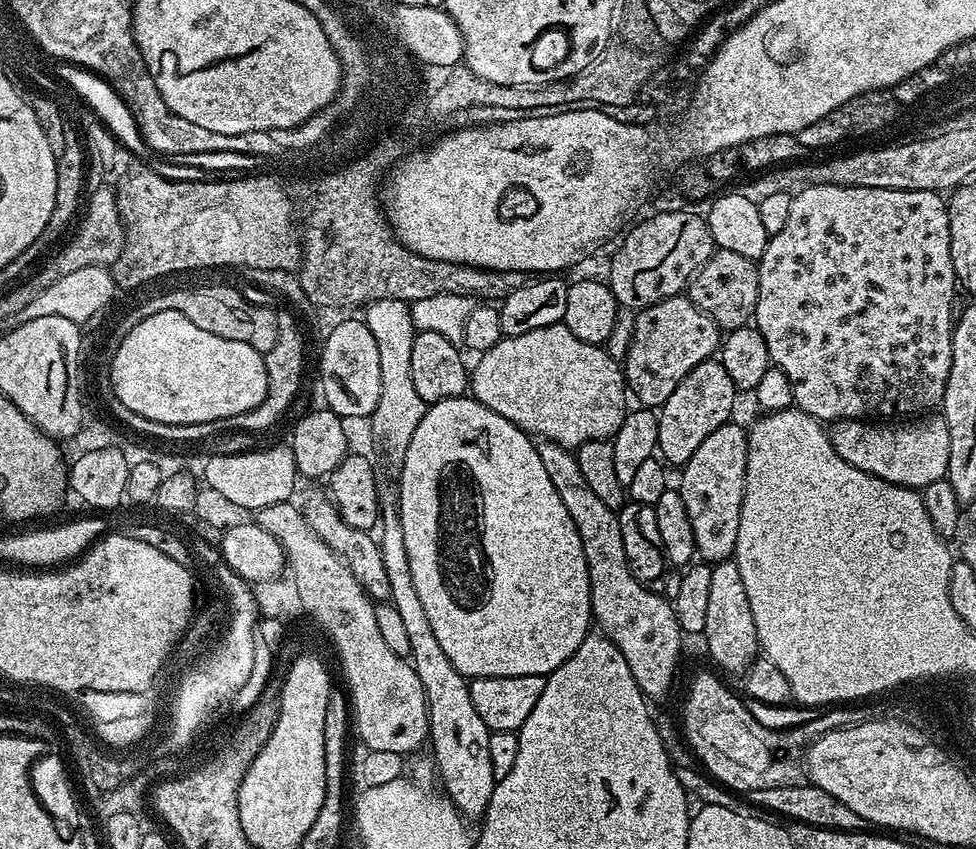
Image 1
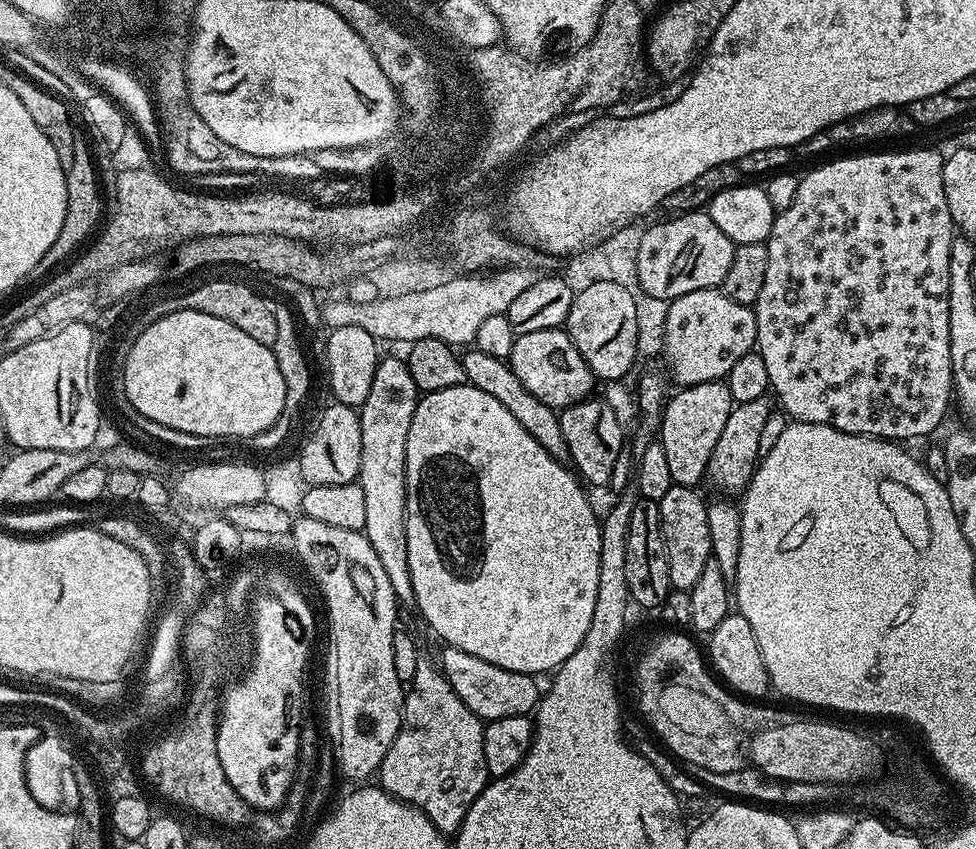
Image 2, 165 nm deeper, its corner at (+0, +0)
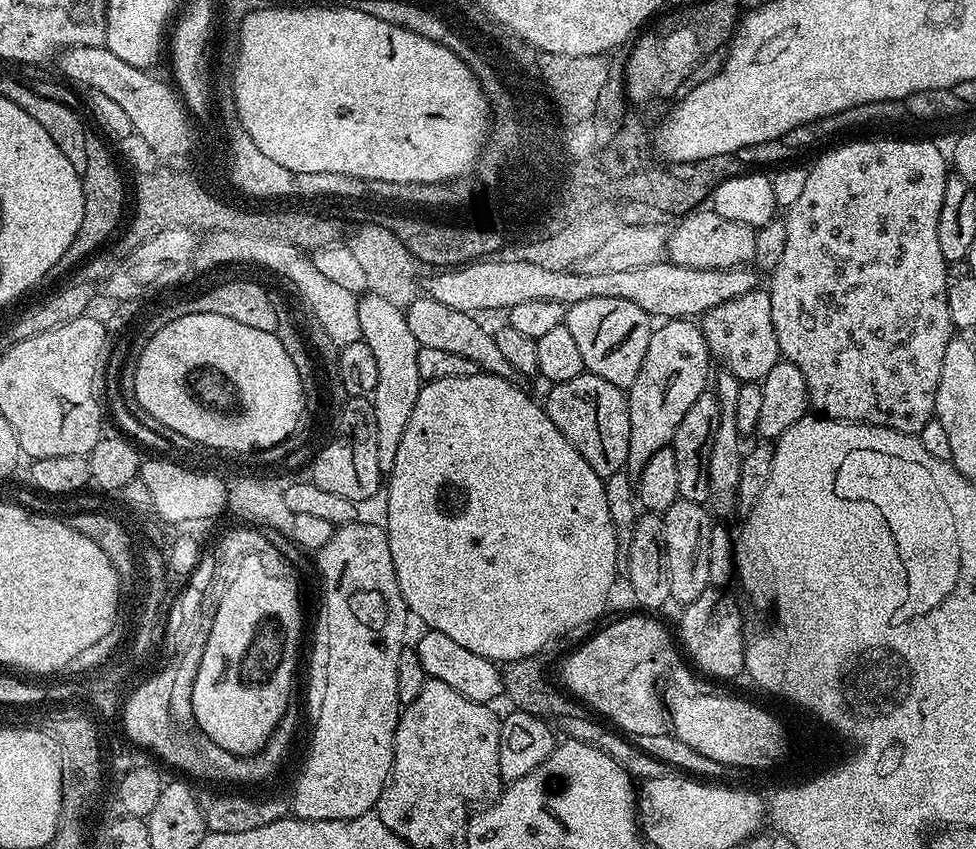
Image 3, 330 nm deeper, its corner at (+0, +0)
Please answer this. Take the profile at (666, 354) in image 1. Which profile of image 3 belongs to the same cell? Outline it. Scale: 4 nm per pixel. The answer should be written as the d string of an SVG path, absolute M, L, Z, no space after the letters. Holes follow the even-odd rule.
M757 290L754 292L747 292L742 294L738 298L730 298L730 302L722 302L720 306L714 306L708 312L705 312L702 319L699 321L699 326L702 331L704 331L704 337L708 343L708 350L713 361L720 360L719 367L726 371L729 371L730 374L734 375L741 382L760 382L763 381L763 378L766 374L770 374L770 370L777 362L782 359L780 355L780 347L778 346L778 334L774 334L774 318L770 318L770 298L768 297L767 291Z

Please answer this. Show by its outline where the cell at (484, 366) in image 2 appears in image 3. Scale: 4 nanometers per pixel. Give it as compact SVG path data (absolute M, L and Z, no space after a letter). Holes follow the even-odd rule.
M420 294L407 306L404 317L421 348L431 346L433 350L447 350L450 354L462 354L464 358L478 362L481 373L489 376L508 378L513 375L514 370L510 362L506 362L506 357L500 353L495 335L491 331L487 332L476 321L479 319L473 313L453 310L452 307L438 302L429 294Z

